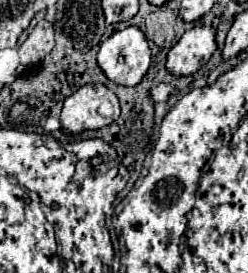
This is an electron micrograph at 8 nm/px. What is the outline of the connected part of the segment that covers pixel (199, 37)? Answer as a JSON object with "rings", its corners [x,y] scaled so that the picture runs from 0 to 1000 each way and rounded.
{"rings":[[[782,95],[734,125],[734,139],[677,190],[669,249],[694,271],[742,278],[782,271],[815,234],[831,234],[871,183],[871,103]]]}

